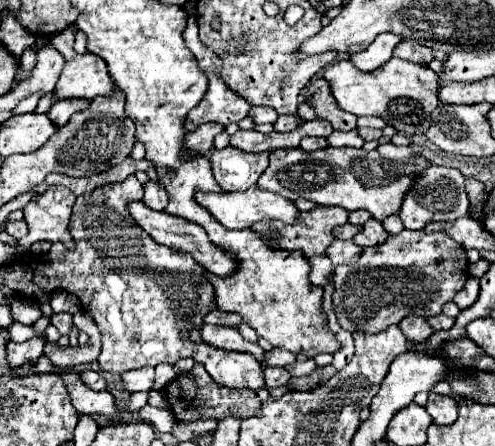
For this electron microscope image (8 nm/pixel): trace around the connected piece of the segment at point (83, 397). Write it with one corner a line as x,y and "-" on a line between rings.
64,370
60,372
62,380
66,384
66,390
70,394
70,402
72,406
80,412
80,414
88,414
88,416
106,416
110,420
118,420
120,412
114,406
114,398
110,392
94,392
90,390
80,376
74,370

